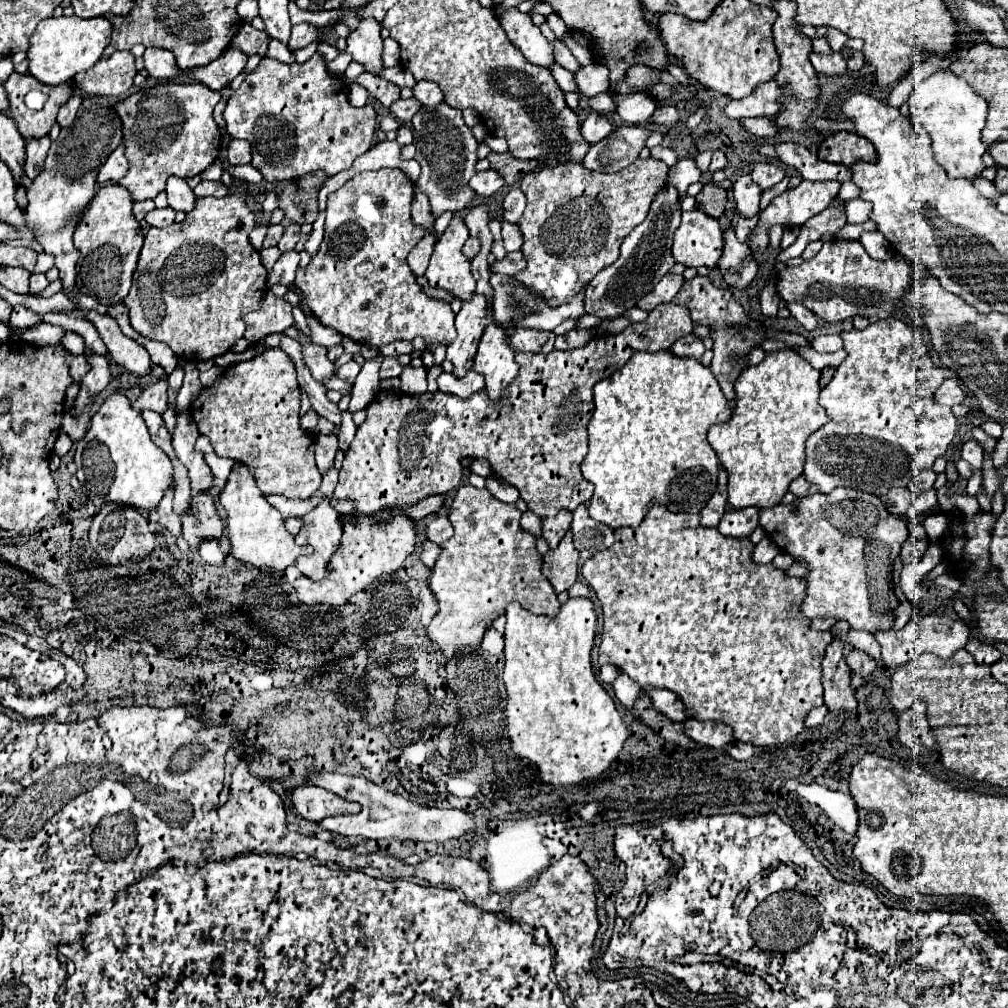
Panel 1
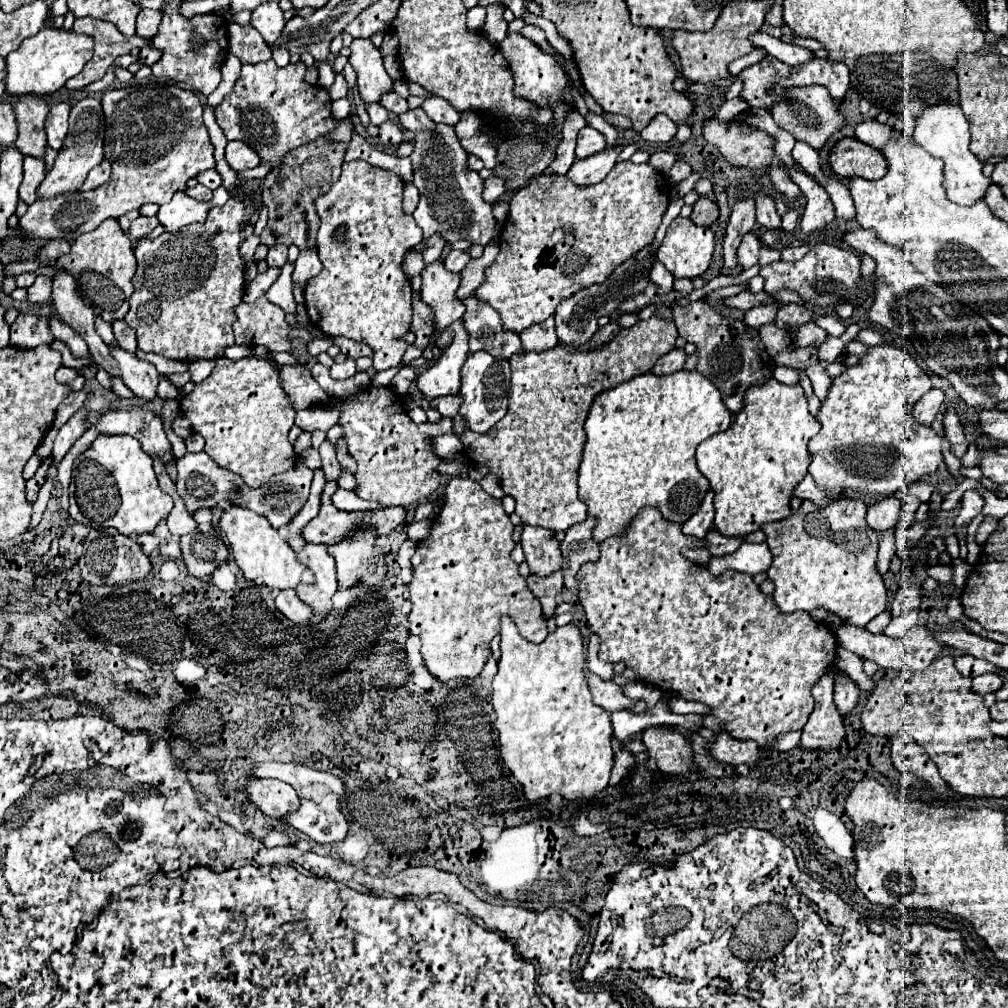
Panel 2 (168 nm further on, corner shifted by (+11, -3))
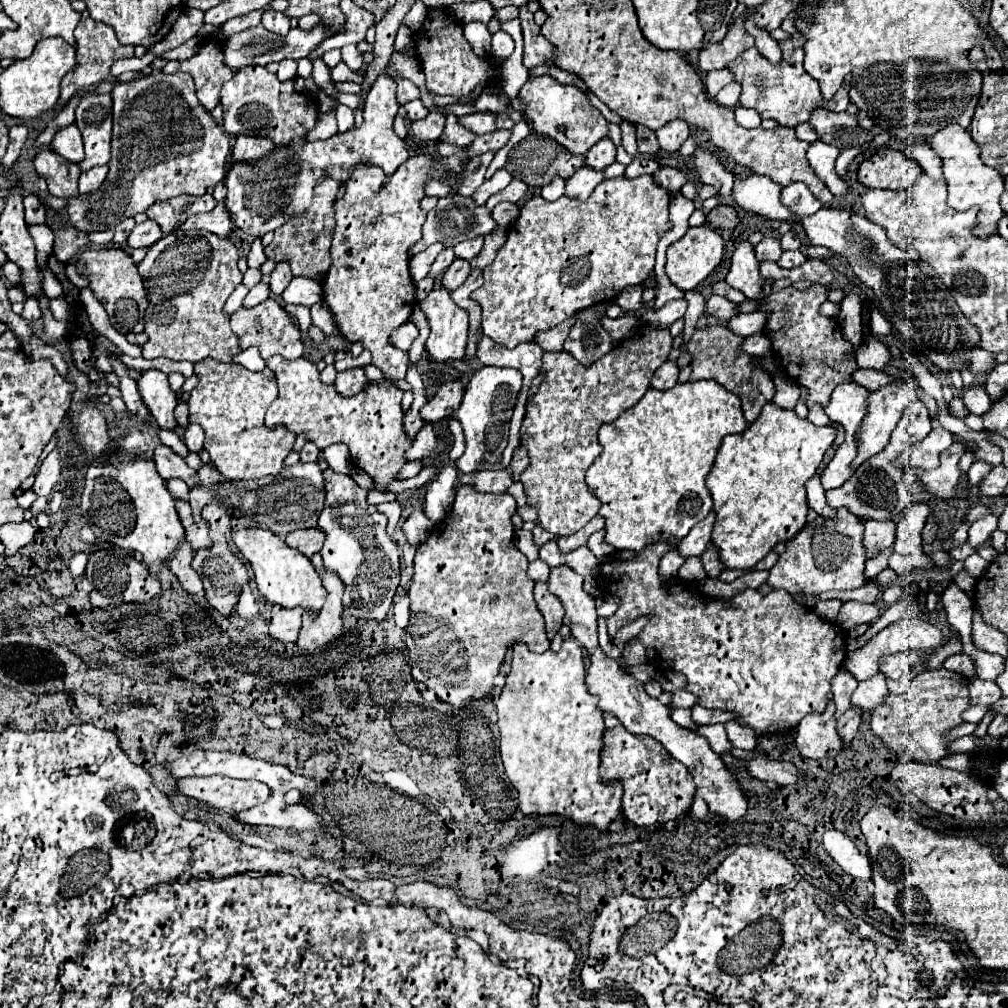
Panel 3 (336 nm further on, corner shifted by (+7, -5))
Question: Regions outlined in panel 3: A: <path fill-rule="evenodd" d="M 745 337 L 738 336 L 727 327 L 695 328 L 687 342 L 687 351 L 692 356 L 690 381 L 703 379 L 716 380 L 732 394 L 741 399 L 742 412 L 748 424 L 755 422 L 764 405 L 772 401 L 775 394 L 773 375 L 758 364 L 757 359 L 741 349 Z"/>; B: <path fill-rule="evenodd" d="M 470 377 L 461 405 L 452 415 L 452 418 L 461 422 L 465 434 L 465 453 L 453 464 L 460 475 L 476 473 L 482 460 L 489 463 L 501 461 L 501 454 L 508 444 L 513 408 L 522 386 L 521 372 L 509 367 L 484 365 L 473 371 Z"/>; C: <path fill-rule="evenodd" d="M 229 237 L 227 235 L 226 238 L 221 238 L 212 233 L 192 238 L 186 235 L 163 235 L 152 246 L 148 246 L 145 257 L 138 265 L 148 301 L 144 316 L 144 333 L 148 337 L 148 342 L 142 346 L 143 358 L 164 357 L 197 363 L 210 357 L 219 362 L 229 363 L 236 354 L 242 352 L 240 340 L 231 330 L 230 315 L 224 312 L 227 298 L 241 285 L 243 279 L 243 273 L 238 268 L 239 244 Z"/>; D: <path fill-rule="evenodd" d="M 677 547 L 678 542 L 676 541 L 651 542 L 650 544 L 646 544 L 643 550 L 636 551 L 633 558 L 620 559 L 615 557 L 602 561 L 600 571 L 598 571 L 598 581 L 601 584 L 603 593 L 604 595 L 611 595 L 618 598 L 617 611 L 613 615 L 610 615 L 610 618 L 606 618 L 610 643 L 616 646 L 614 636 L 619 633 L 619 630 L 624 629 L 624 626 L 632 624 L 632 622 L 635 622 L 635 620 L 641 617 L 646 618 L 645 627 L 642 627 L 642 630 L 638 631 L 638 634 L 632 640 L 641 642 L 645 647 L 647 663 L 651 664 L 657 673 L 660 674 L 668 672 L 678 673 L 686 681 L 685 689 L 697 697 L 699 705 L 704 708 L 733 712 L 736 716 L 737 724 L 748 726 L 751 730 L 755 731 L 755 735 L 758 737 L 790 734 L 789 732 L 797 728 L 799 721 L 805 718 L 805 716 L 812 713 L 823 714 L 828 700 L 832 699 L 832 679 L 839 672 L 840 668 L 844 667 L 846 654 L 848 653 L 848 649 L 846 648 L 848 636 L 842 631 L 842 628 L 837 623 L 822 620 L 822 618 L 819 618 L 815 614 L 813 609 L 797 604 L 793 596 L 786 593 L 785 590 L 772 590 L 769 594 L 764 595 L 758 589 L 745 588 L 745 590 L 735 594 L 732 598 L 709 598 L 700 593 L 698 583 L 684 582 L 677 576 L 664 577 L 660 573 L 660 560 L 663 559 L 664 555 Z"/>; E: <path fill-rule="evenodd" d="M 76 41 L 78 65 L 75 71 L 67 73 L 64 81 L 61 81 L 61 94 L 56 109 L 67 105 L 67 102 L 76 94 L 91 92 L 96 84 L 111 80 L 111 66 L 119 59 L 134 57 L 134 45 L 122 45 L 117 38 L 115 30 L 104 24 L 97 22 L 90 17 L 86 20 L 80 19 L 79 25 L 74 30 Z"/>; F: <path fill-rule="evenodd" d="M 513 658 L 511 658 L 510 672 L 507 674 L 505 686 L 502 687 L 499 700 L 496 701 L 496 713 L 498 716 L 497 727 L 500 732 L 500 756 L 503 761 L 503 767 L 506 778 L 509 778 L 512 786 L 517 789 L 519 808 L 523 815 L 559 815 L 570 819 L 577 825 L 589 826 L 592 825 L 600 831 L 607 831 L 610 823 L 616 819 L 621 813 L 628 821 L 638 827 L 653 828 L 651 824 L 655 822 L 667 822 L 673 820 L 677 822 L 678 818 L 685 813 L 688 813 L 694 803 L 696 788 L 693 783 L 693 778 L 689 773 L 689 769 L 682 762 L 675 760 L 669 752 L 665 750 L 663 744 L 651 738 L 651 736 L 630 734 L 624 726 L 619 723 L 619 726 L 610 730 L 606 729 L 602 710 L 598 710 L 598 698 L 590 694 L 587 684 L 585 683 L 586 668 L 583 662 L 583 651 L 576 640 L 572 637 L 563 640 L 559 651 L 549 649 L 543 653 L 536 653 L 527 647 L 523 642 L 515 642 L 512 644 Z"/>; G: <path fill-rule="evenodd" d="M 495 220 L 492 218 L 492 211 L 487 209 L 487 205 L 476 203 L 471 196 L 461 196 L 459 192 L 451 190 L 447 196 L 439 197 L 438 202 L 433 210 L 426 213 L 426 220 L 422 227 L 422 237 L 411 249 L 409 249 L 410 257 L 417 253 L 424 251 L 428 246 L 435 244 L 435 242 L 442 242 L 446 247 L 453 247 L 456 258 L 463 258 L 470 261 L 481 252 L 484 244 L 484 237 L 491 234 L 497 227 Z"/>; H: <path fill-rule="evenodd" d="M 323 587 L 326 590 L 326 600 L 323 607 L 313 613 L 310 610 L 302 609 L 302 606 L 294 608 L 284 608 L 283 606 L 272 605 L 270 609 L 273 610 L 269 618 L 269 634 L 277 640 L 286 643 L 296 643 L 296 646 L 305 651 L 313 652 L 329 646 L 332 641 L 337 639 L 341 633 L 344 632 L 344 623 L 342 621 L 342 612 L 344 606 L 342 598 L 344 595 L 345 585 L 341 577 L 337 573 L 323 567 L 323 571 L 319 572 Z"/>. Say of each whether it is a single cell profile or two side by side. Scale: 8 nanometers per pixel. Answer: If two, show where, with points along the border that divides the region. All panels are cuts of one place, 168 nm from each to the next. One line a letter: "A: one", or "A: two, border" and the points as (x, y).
A: one
B: one
C: one
D: one
E: one
F: two, border (606, 729), (602, 734), (599, 776), (606, 782), (614, 779), (620, 782), (621, 812)
G: two, border (483, 237), (477, 236), (465, 239), (453, 247)
H: two, border (305, 610), (301, 615), (301, 626), (295, 640), (296, 642)

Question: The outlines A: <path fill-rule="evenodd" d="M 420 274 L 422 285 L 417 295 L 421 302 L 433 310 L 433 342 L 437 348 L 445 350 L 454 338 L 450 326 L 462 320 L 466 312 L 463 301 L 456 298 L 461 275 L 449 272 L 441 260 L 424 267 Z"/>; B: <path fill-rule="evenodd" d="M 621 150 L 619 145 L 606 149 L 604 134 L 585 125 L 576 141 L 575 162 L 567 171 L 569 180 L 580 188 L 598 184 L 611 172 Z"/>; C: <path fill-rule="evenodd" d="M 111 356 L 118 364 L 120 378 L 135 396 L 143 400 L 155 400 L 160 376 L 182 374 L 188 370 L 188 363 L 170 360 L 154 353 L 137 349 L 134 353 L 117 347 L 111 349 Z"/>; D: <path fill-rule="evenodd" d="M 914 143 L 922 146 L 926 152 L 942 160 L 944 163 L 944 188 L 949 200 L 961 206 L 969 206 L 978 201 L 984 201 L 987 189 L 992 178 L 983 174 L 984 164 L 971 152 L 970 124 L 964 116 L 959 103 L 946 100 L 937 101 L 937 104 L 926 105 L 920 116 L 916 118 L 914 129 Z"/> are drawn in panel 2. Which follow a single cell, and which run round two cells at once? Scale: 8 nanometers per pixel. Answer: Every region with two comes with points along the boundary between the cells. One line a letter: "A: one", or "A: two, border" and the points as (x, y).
A: one
B: two, border (606, 149), (587, 157), (576, 159)
C: two, border (133, 354), (150, 362), (161, 375)
D: one

